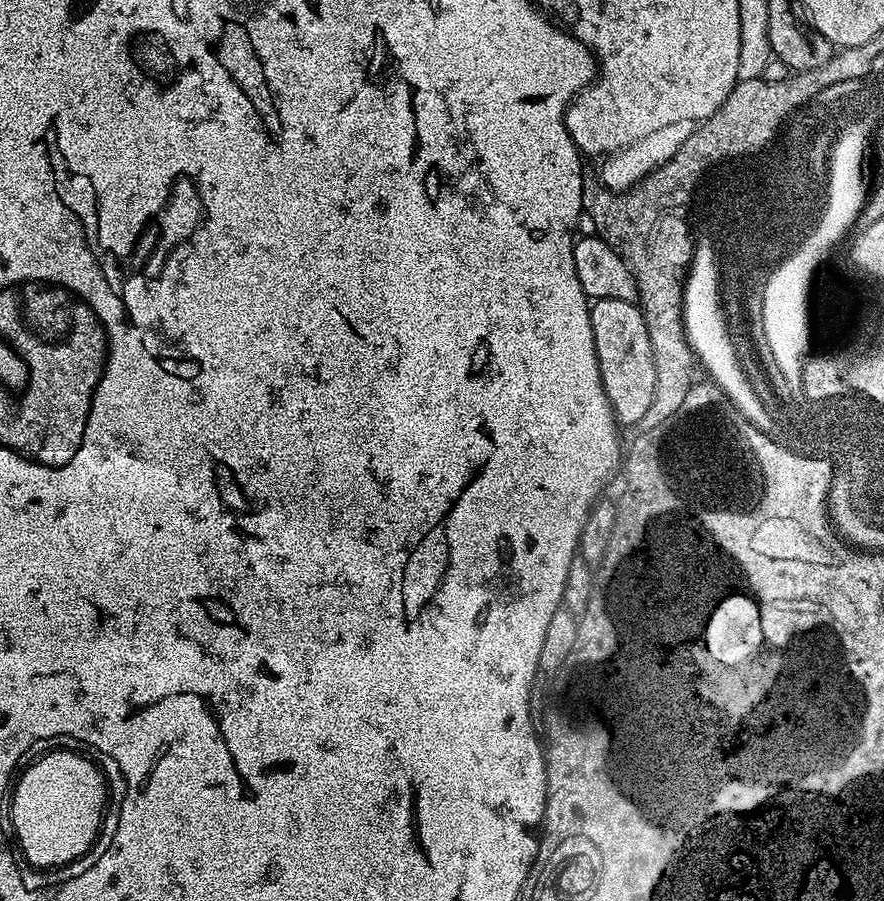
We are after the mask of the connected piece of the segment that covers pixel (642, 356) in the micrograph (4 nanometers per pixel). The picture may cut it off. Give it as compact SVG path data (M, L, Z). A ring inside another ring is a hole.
M616 298L597 300L591 305L594 348L600 367L600 377L612 412L621 425L643 421L650 402L654 402L654 354L650 348L650 334L646 332L644 313L639 303Z

